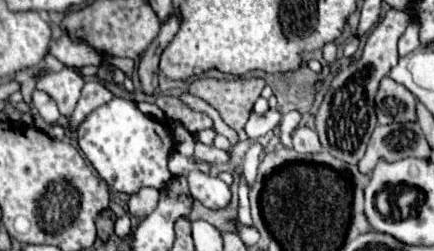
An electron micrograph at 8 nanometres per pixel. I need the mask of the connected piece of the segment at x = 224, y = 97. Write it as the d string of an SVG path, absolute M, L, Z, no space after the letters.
M200 78L192 82L190 92L198 98L204 98L220 114L226 114L226 124L236 132L244 130L254 102L260 98L264 80L260 78L240 78L240 80L214 80Z

